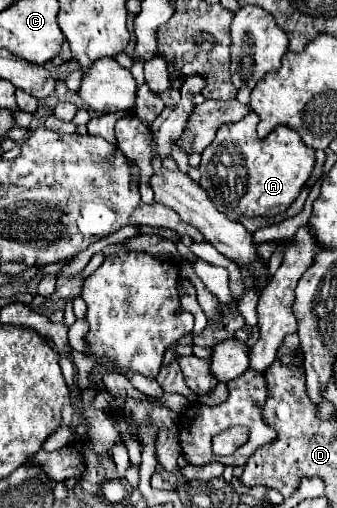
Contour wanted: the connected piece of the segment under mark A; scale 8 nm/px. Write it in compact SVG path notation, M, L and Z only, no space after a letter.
M247 113L247 117L237 123L221 125L213 145L201 153L199 185L229 219L275 217L285 213L299 197L315 165L315 151L307 147L293 129L281 125L267 139L259 139L257 123L259 117Z

